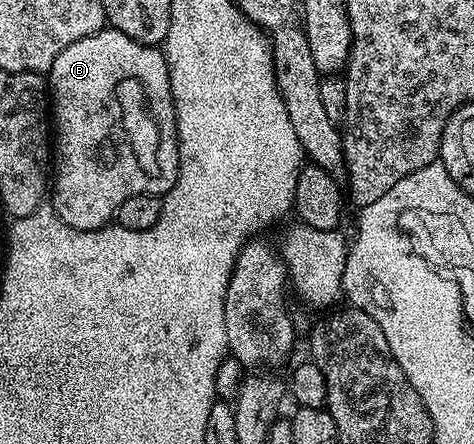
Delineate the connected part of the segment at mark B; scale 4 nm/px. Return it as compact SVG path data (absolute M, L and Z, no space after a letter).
M105 26L100 31L86 38L78 38L78 42L66 46L58 58L54 58L51 68L46 73L46 83L50 89L50 116L54 121L54 175L50 180L50 197L53 210L66 226L74 226L74 230L98 230L111 225L114 217L124 204L138 194L163 197L171 190L180 176L180 155L178 154L178 134L176 133L176 111L174 98L170 90L170 74L163 51L150 44L139 44L134 38L126 38L116 28Z

